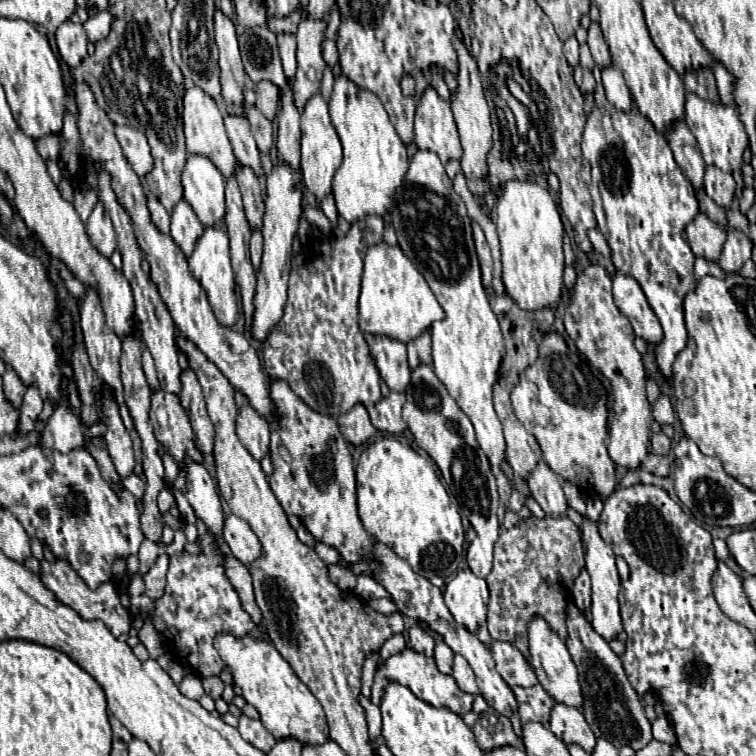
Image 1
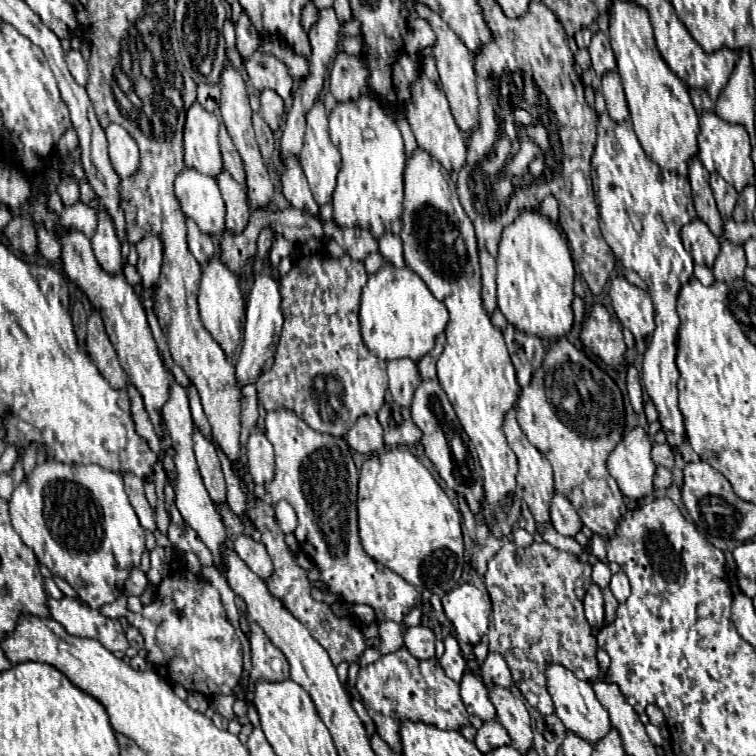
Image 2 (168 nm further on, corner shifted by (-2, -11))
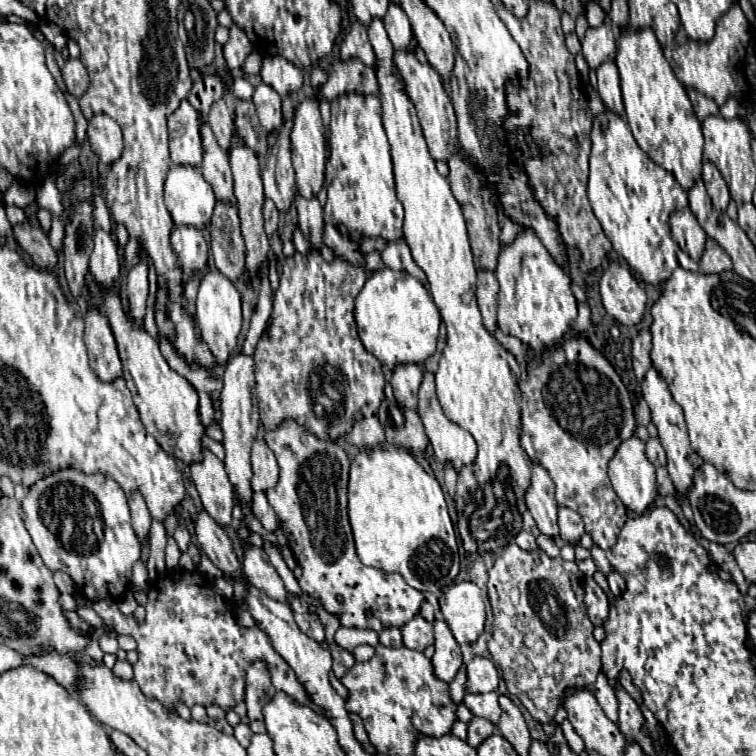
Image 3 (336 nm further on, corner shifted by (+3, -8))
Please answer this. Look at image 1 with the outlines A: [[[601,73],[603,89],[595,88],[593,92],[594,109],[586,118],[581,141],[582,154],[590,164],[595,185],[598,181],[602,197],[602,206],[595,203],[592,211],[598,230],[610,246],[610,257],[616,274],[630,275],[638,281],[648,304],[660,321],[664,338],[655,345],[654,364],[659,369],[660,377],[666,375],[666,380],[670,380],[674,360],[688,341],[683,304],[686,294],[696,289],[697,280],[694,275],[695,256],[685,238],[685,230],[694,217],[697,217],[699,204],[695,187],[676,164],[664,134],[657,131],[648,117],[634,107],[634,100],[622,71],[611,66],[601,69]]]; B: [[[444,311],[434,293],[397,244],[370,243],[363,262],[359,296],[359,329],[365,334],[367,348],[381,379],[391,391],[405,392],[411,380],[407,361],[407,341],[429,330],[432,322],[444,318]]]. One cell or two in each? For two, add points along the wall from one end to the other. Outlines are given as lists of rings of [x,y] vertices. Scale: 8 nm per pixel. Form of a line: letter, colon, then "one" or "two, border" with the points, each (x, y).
A: two, border (604, 88), (605, 97), (614, 107), (625, 111), (633, 107)
B: two, border (365, 334), (384, 333), (404, 343)

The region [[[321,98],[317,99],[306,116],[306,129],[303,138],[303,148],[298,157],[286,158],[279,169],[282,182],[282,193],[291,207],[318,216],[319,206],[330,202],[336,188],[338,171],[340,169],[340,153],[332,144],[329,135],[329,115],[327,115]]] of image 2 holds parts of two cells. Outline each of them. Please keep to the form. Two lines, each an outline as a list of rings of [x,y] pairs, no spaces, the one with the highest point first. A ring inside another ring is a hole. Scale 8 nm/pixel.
[[[321,98],[317,99],[306,116],[306,129],[303,138],[303,148],[298,155],[305,179],[308,181],[310,191],[319,206],[330,202],[336,188],[338,171],[340,169],[340,153],[337,152],[336,146],[332,144],[329,135],[329,115],[327,115]]]
[[[297,157],[286,158],[279,169],[282,193],[291,207],[318,216],[319,205],[314,200],[304,171]]]

